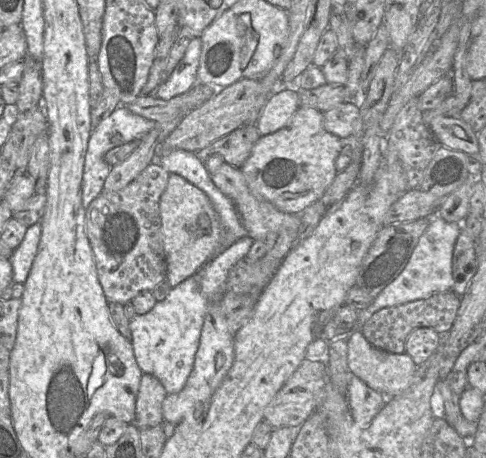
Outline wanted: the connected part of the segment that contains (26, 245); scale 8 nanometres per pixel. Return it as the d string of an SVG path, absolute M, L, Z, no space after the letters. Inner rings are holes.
M41 223L29 226L20 245L13 251L10 262L12 266L12 281L24 284L37 255L41 237Z

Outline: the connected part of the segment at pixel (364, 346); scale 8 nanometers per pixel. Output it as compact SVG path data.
M355 329L348 339L348 367L370 388L392 398L410 386L418 366L407 353L394 354L375 348L359 329Z

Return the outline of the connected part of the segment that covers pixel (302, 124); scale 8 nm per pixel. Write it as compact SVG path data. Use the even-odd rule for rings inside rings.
M299 107L285 127L273 134L261 136L255 143L240 169L251 191L257 197L270 202L283 212L299 215L310 205L322 199L338 174L336 159L344 146L342 139L326 131L322 115L322 112L314 108Z

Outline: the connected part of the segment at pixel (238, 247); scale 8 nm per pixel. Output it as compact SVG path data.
M247 236L228 246L208 261L193 276L173 287L167 297L146 314L130 320L131 344L136 362L143 373L155 376L167 394L179 393L193 369L204 318L210 304L220 301L227 292L232 268L244 259L254 240Z

